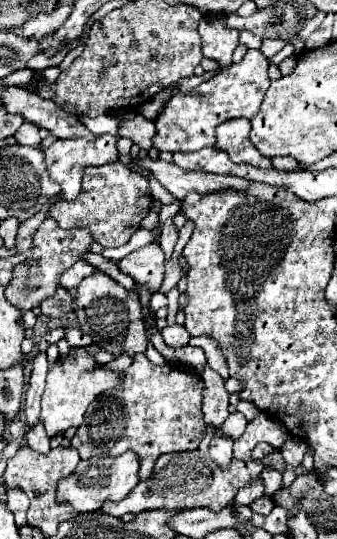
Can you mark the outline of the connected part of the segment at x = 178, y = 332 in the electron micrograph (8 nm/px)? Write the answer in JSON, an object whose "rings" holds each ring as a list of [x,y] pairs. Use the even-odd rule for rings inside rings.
{"rings":[[[174,324],[174,326],[166,326],[160,330],[162,332],[162,338],[164,338],[164,344],[170,346],[170,348],[182,348],[188,344],[190,340],[190,334],[186,332],[184,326],[180,324]]]}

